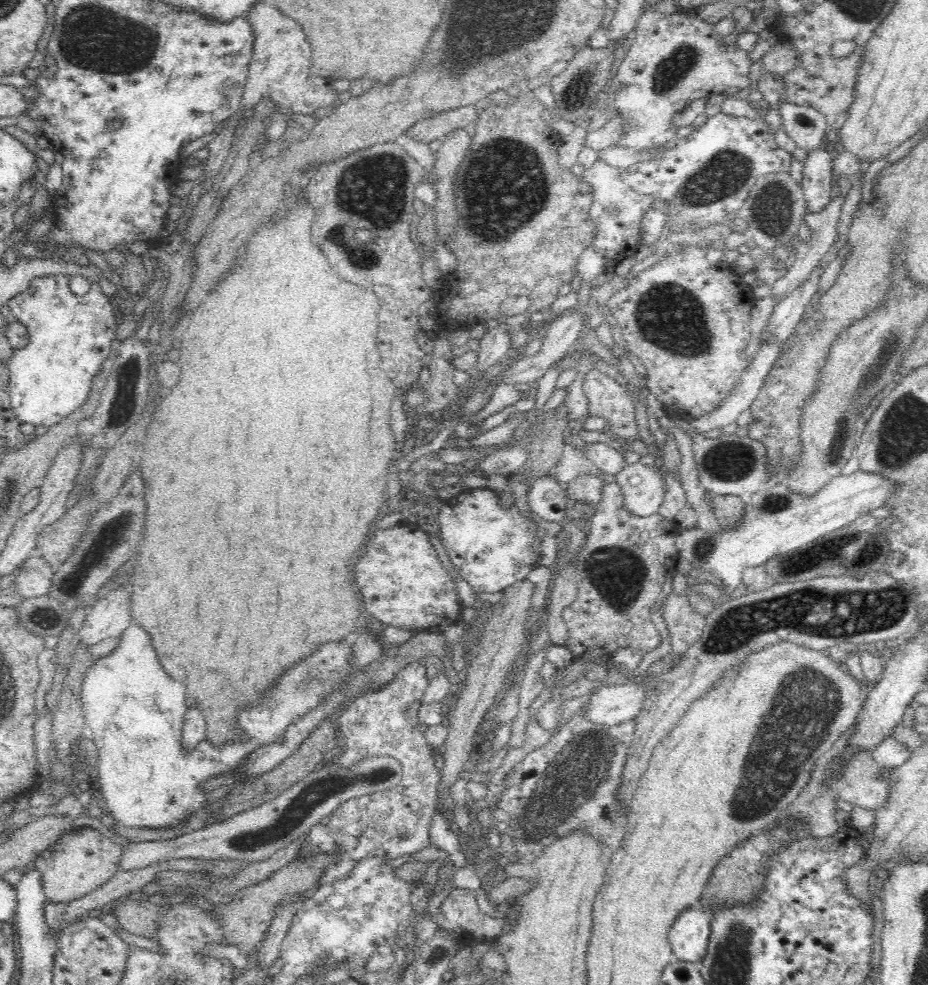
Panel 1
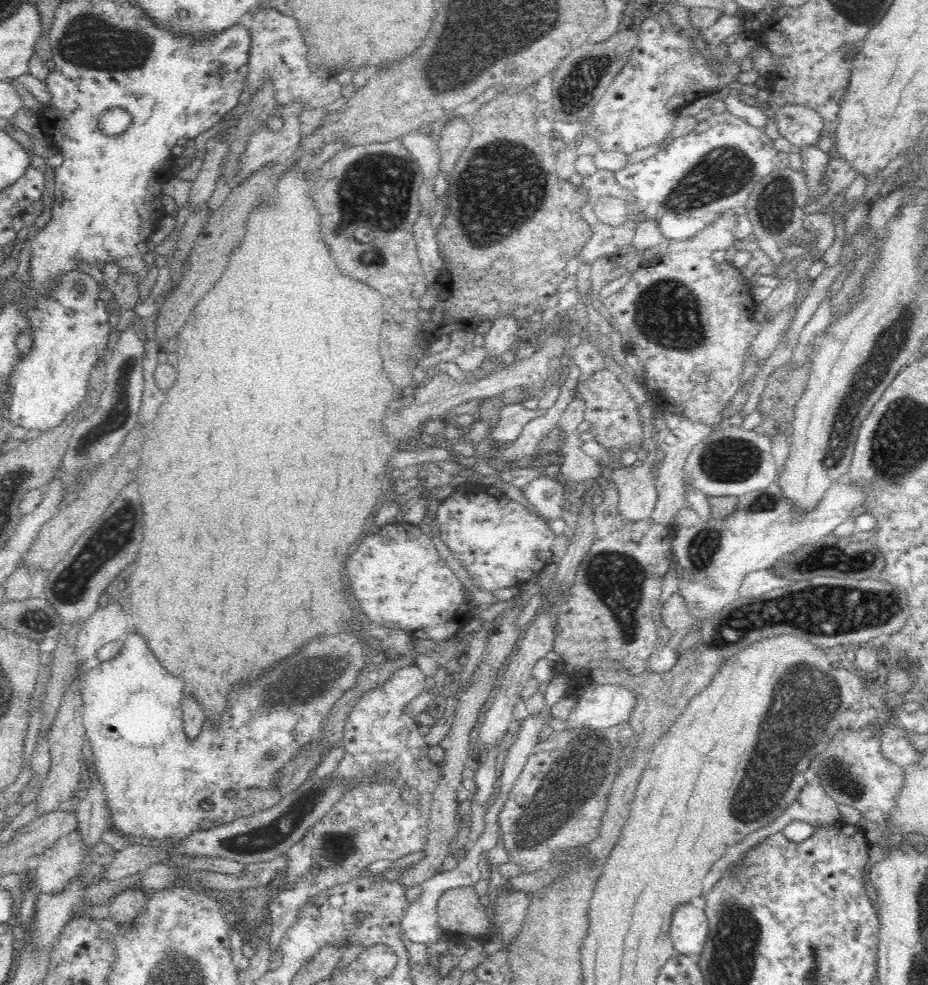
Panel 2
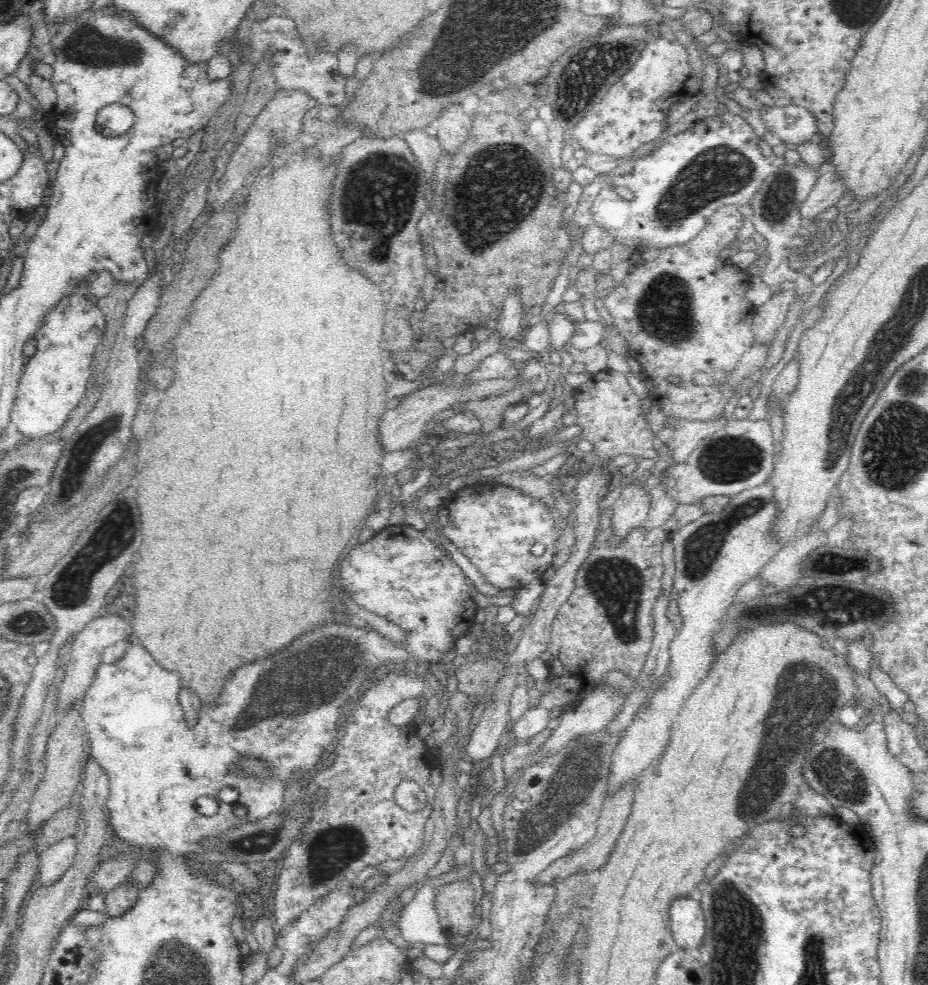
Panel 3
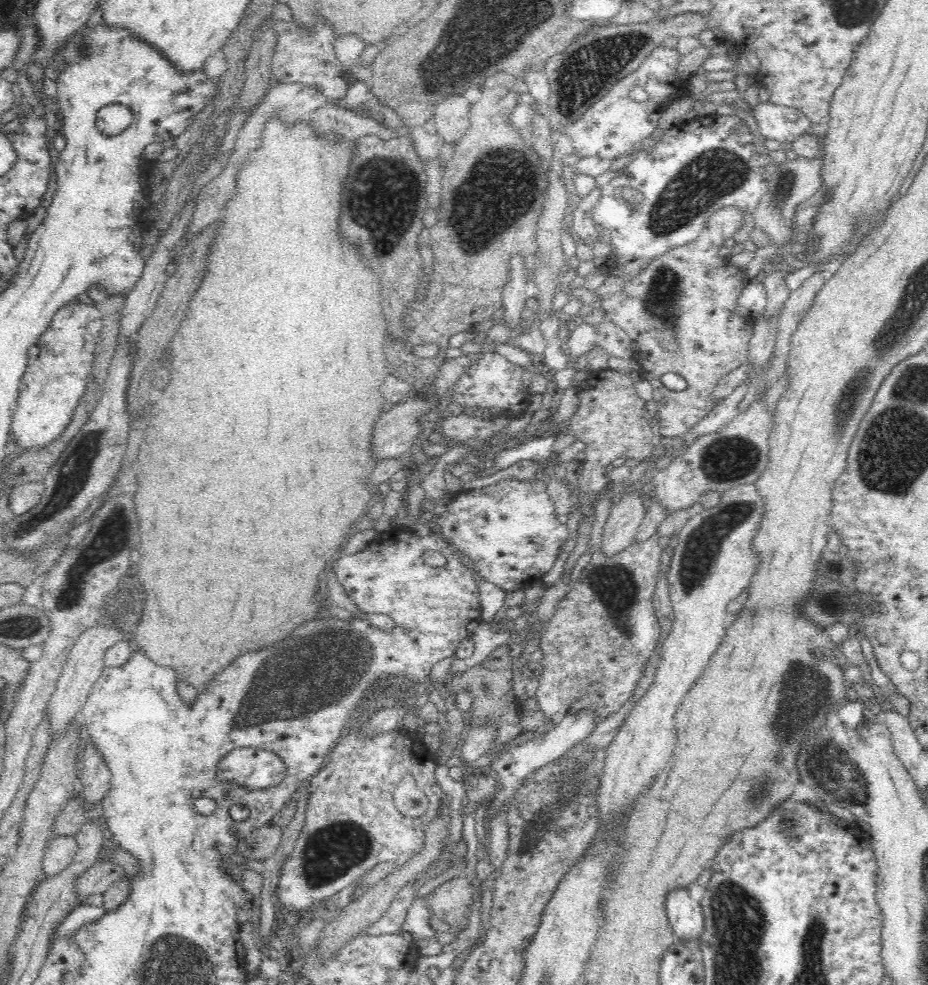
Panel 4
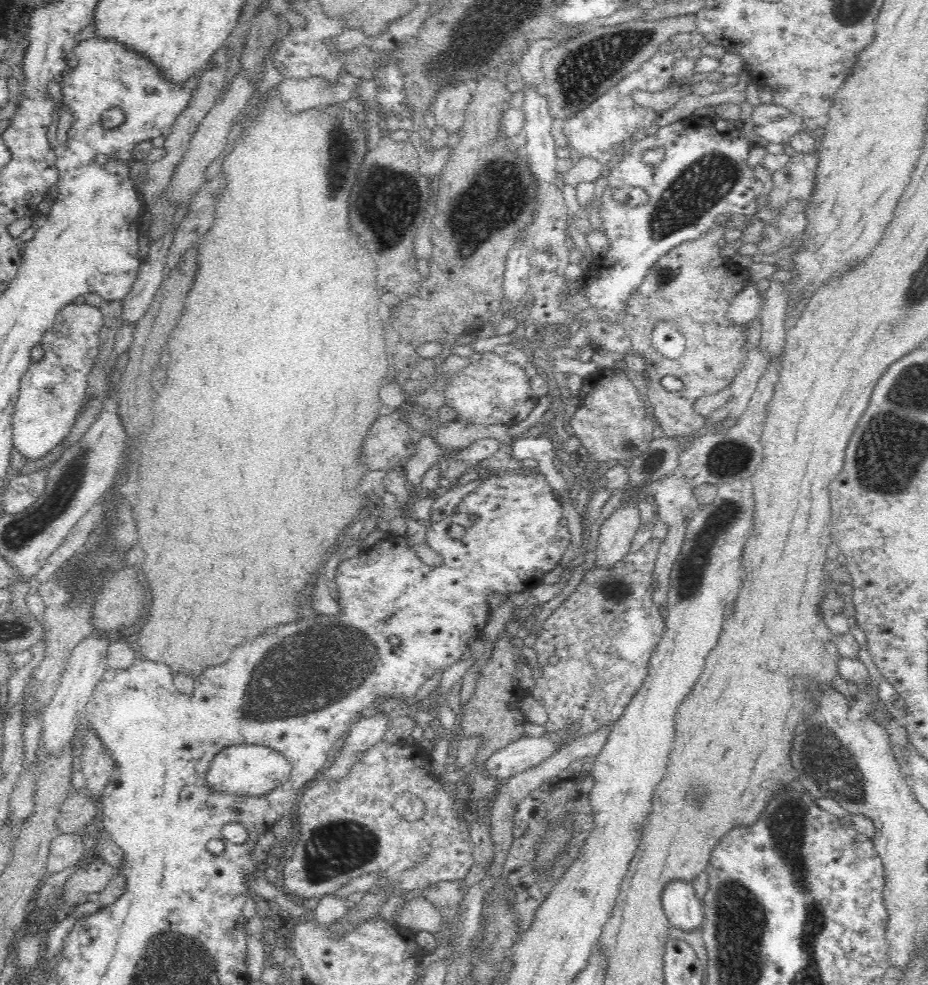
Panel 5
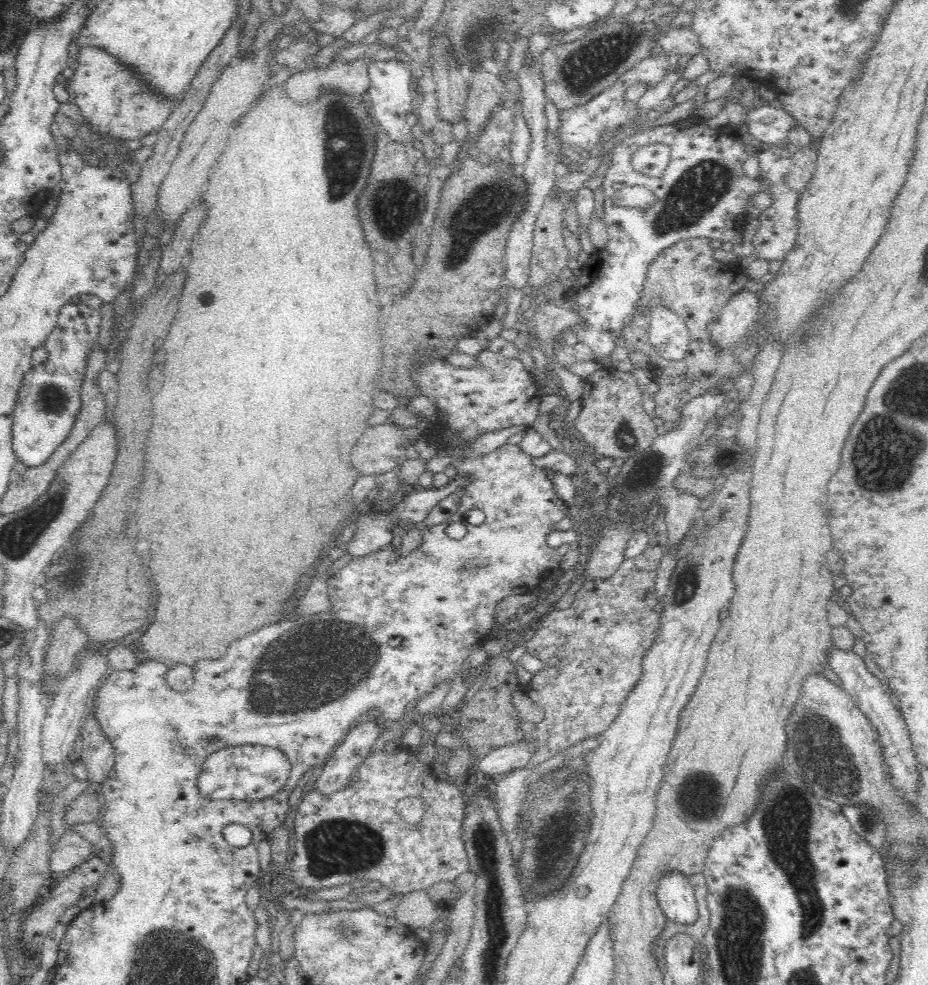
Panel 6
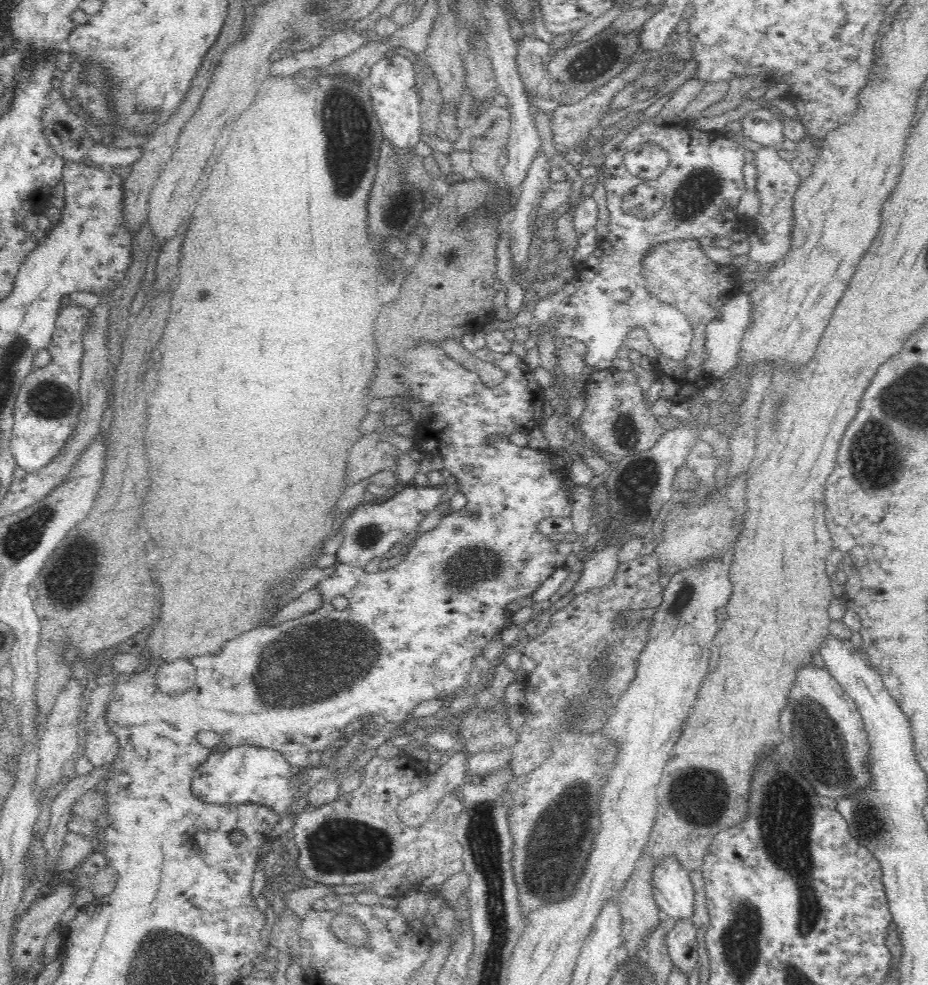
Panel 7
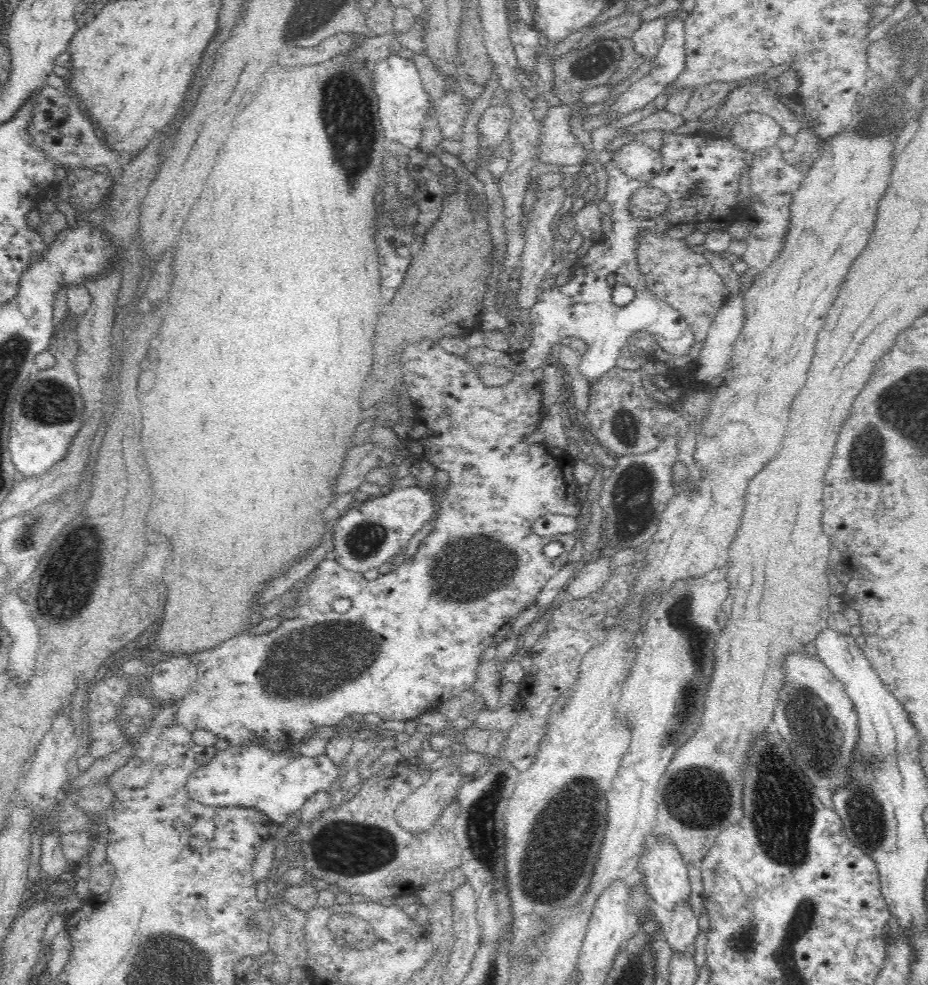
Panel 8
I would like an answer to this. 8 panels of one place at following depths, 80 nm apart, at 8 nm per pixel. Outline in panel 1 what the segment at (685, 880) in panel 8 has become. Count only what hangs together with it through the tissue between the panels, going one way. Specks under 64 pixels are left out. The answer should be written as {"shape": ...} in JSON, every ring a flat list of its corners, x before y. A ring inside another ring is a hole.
{"shape":[[688,907,682,911,669,933,674,959,698,962,706,954,711,936,711,922,702,910]]}

